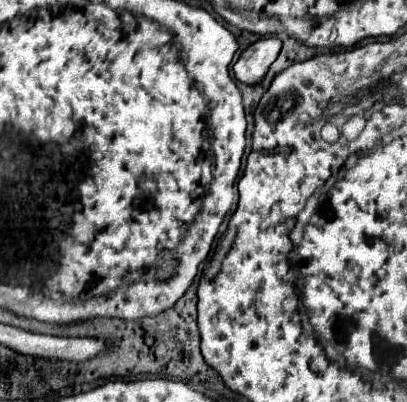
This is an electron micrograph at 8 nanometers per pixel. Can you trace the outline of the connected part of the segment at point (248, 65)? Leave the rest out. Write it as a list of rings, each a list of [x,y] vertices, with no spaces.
[[[277,37],[259,39],[245,53],[241,53],[241,59],[233,65],[235,77],[247,85],[259,83],[265,77],[269,65],[277,59],[279,51],[281,51],[281,41]]]

